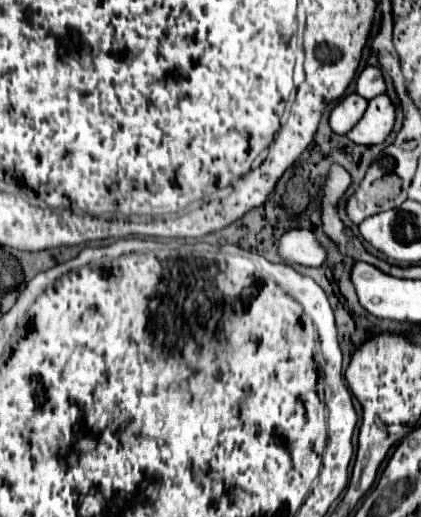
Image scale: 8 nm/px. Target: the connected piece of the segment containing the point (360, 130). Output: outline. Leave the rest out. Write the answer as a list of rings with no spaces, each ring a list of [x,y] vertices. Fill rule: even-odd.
[[[380,94],[368,100],[368,110],[360,118],[360,122],[346,134],[354,144],[382,144],[394,126],[394,106],[386,94]]]

